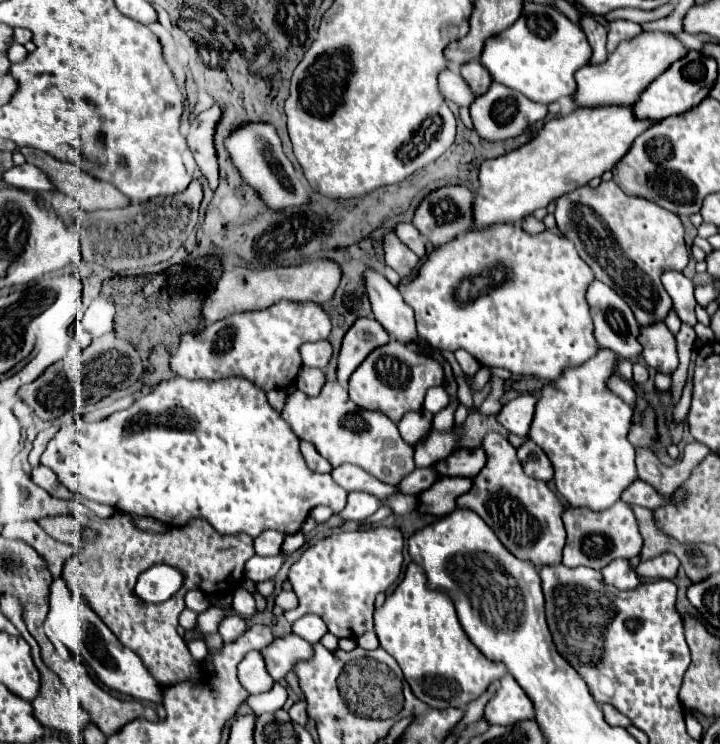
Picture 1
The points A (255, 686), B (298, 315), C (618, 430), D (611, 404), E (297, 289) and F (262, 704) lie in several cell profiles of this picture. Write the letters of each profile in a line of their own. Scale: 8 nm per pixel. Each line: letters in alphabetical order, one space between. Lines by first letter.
A
B
C D
E
F

